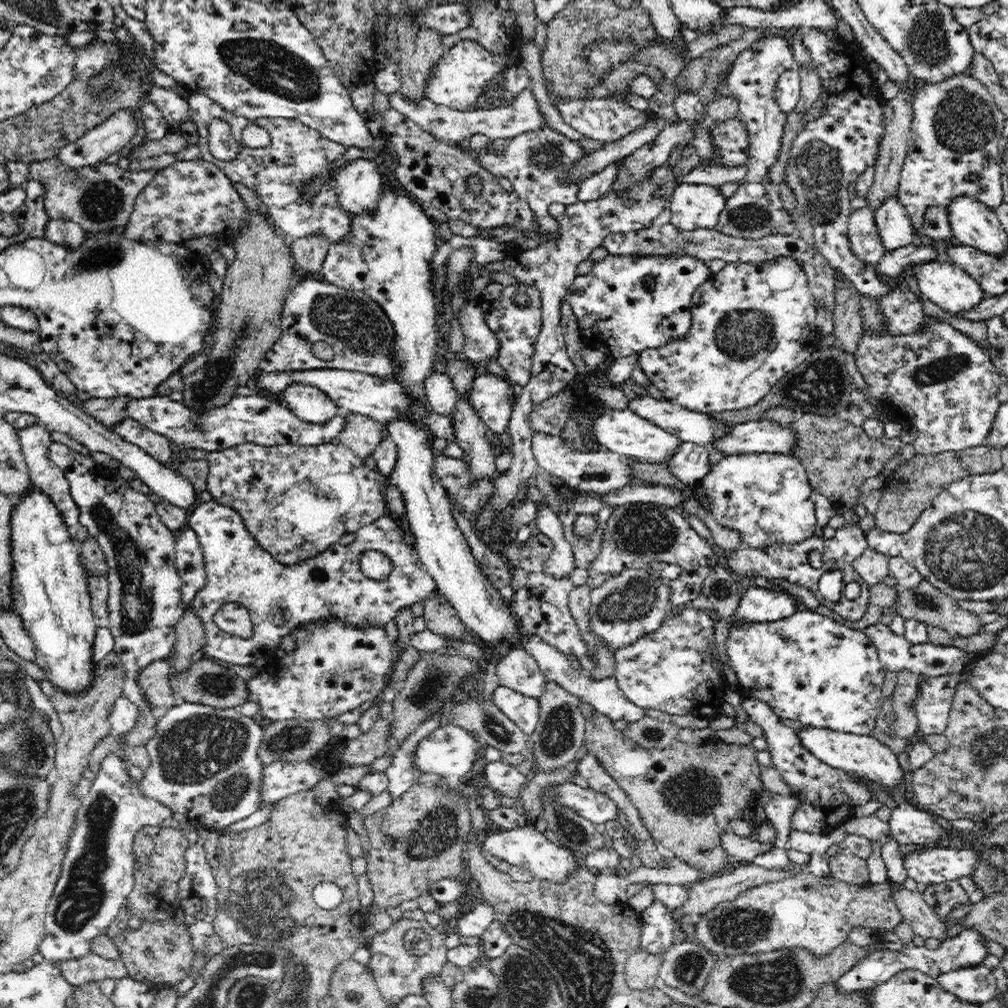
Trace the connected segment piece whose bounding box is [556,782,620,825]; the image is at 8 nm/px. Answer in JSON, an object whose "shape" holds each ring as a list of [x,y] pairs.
{"shape":[[[566,782],[556,786],[556,795],[562,807],[574,811],[595,825],[618,818],[620,808],[616,807],[616,803],[606,794],[598,793],[596,790]]]}

